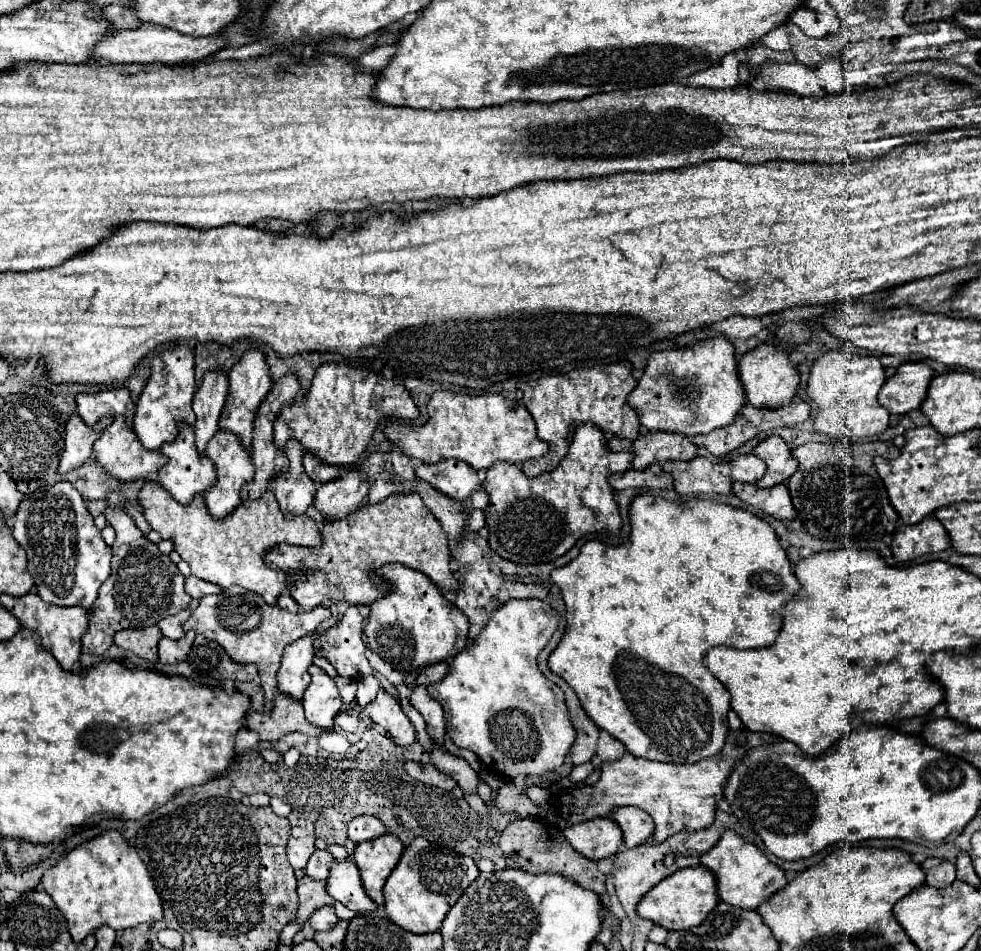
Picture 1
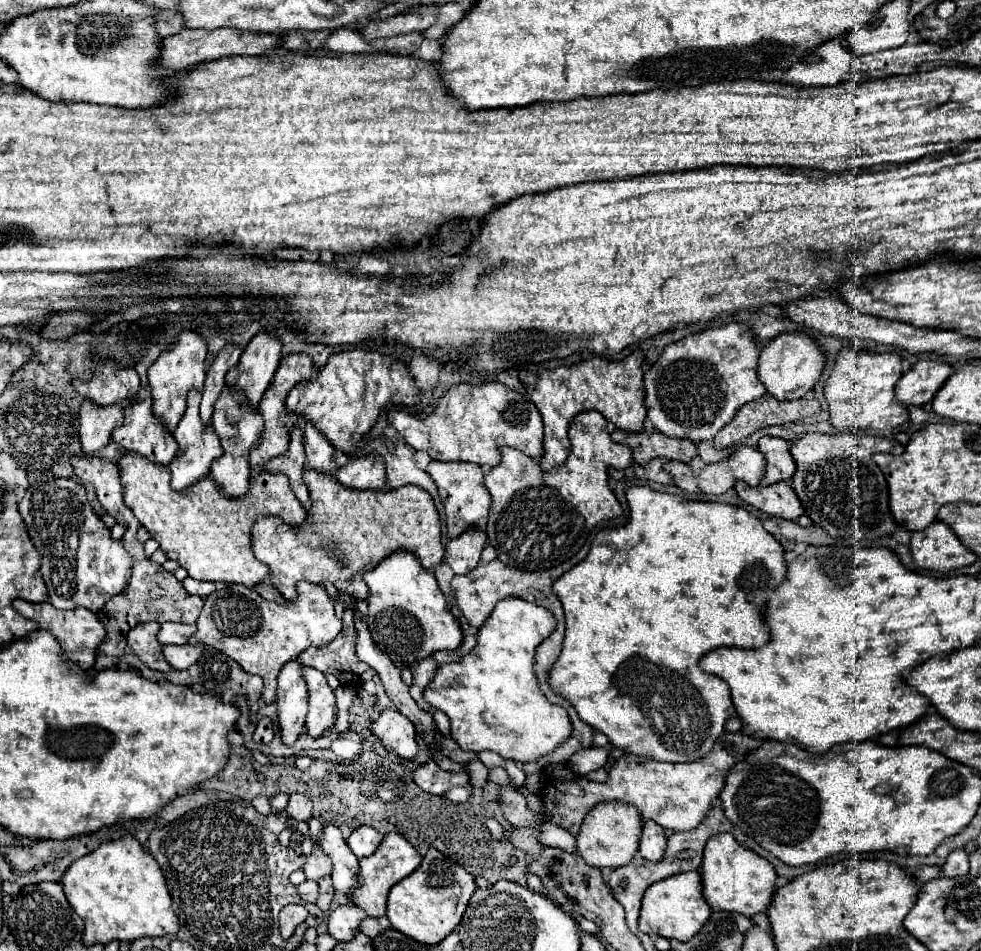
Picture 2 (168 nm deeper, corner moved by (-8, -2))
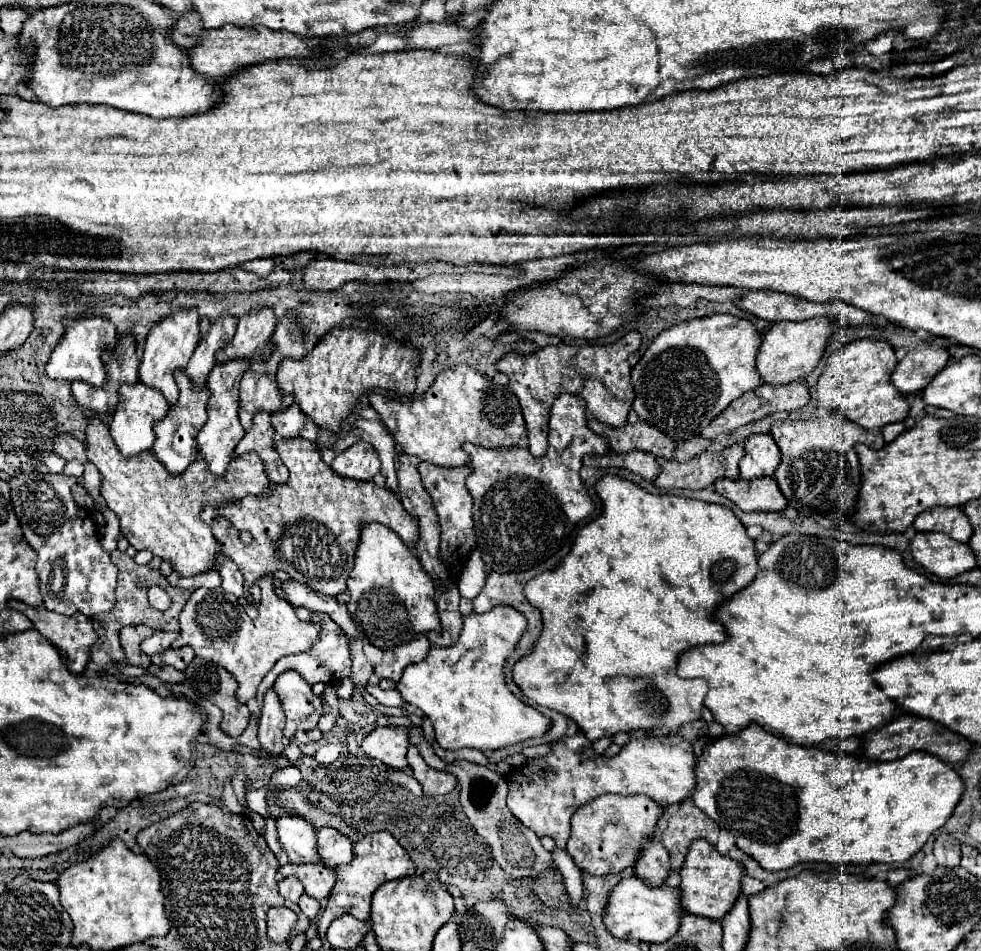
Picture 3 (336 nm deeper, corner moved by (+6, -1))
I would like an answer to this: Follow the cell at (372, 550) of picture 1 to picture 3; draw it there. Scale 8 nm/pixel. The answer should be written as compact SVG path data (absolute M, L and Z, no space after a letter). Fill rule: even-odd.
M276 439L274 449L290 471L288 483L270 485L268 495L242 497L220 507L204 505L200 511L202 521L210 525L220 543L220 551L240 567L244 575L243 597L249 604L253 603L249 592L252 583L278 569L320 593L332 597L344 593L362 523L384 523L398 533L406 545L414 547L418 521L406 513L392 491L378 487L374 481L342 479L322 461L318 445L308 439ZM218 519L226 519L230 527L218 525Z

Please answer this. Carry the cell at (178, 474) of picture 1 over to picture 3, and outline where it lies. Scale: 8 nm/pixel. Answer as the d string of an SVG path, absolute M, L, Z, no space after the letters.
M184 369L176 371L176 383L180 387L180 397L176 401L176 405L170 407L170 411L166 413L166 417L162 417L156 425L154 425L154 455L158 457L158 461L172 473L172 475L180 475L190 463L192 463L192 455L194 459L198 457L196 447L196 437L200 427L206 421L206 403L208 403L208 387L204 385L202 389L196 389L192 385L192 379L186 377Z

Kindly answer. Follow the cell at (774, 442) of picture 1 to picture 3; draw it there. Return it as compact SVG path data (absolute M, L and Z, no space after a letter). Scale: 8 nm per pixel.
M750 435L744 441L746 455L740 459L740 477L756 479L774 475L780 465L780 449L770 435Z

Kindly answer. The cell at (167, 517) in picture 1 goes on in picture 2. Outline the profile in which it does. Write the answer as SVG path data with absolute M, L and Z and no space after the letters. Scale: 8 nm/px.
M124 454L122 462L118 462L120 466L120 476L122 476L122 484L124 484L124 502L126 506L134 512L134 516L140 520L142 526L148 528L148 532L152 534L154 540L160 542L160 548L166 550L168 558L178 560L182 568L188 570L188 574L196 580L214 580L214 582L238 582L238 584L246 584L250 588L256 588L262 582L270 580L270 568L262 562L256 560L256 556L252 554L252 526L254 520L258 520L260 516L274 516L280 518L284 524L296 528L302 526L308 518L308 512L304 510L304 506L298 502L298 498L294 498L294 492L290 490L288 478L282 474L270 474L264 472L258 478L250 480L250 490L240 496L240 498L224 498L218 494L216 484L212 482L212 478L208 476L206 480L200 480L194 488L184 490L184 492L176 492L170 488L170 470L168 466L160 466L150 462L148 458L142 458L140 454Z

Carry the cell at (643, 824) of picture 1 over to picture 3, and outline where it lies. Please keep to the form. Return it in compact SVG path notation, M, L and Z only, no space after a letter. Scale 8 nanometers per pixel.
M650 839L636 863L634 875L644 883L648 883L648 887L662 887L668 873L670 873L668 851L662 847L662 843Z

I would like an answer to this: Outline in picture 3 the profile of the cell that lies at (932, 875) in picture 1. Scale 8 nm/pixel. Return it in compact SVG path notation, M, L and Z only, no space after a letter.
M938 835L934 841L934 857L938 865L956 867L960 865L960 843L954 835Z

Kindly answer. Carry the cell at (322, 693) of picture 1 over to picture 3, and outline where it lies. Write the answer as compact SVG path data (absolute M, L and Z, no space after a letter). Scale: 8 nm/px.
M284 671L274 681L274 691L282 701L286 715L284 737L292 737L294 731L310 731L322 717L322 703L312 693L310 685L296 671Z

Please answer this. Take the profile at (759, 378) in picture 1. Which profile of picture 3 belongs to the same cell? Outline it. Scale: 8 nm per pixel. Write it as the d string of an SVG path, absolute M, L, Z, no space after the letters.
M814 317L798 323L792 323L792 321L774 323L772 329L764 333L762 345L756 357L756 367L760 371L762 381L782 385L782 383L792 383L808 377L808 373L818 365L826 349L826 343L830 341L834 331L836 327L832 325L832 321L824 321L824 317Z

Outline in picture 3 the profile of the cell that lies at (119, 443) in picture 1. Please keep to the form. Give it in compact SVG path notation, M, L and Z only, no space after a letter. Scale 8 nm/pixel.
M138 381L136 385L120 385L120 403L110 421L110 433L112 433L112 439L118 445L120 453L124 453L124 457L132 457L132 455L152 449L154 425L168 413L168 409L170 409L170 405L168 405L166 397L160 391L144 385L142 381Z

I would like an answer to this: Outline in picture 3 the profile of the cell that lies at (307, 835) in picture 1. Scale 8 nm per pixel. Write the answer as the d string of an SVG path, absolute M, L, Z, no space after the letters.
M320 863L290 865L290 869L292 869L290 875L296 875L302 881L302 885L310 897L314 897L318 901L330 897L332 887L336 883L334 869L328 869L326 865L320 865Z

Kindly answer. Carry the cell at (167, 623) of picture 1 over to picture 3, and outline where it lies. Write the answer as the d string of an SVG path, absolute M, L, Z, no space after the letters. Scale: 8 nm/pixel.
M154 631L154 635L152 637L148 637L148 639L144 639L142 641L142 651L146 653L146 655L154 655L154 653L162 653L162 651L166 651L168 647L170 647L170 643L174 641L174 639L178 639L178 631Z

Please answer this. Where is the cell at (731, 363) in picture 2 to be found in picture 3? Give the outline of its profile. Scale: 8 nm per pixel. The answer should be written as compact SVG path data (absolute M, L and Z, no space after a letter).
M708 315L700 319L682 321L662 331L646 349L642 359L632 369L632 385L636 399L632 409L640 419L658 427L670 439L692 439L736 397L760 385L760 373L756 369L756 353L760 349L762 335L748 319L732 315Z

